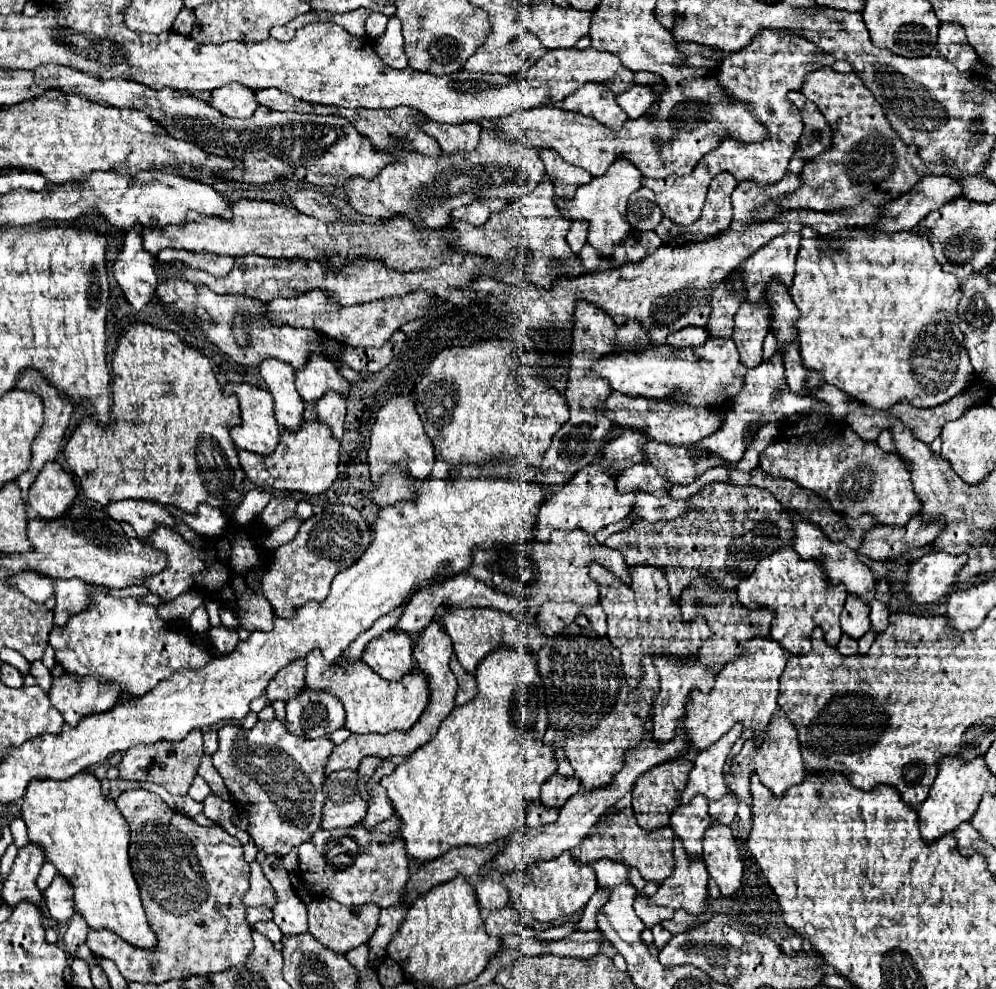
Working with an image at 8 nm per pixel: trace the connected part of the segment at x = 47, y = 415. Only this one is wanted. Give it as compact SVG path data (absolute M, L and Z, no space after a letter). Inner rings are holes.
M25 371L25 375L19 375L17 387L23 387L25 391L33 391L33 393L41 395L44 405L44 421L41 430L32 443L32 457L29 467L25 473L21 473L21 475L17 477L17 485L21 487L21 497L27 499L29 485L35 481L35 477L37 477L45 463L55 461L55 457L57 457L57 451L59 451L59 447L61 447L65 429L67 429L67 425L69 425L69 417L71 417L71 413L73 413L73 403L69 403L69 401L65 399L65 395L61 395L61 391L57 391L57 387L49 387L49 383L45 383L45 379L41 379L41 375L37 375L37 371Z

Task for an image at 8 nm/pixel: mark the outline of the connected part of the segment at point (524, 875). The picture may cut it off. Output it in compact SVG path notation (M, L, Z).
M569 851L549 861L537 861L523 871L507 873L503 877L503 885L509 889L509 903L519 911L531 911L537 921L553 921L573 915L581 911L597 891L595 871L591 867L579 865L579 861Z

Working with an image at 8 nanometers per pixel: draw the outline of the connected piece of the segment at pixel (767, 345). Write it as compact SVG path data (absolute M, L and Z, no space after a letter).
M770 330L763 343L763 361L767 361L775 351L777 351L777 340L774 333Z

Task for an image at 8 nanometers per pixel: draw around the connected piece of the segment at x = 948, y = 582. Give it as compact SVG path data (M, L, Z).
M933 551L917 559L907 575L905 591L915 603L937 603L957 585L957 575L967 563L965 555Z

